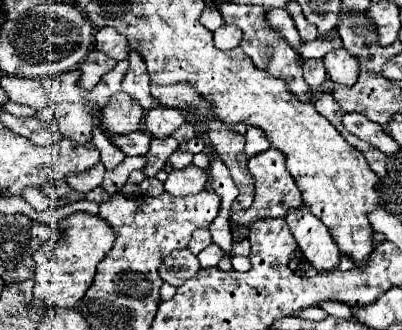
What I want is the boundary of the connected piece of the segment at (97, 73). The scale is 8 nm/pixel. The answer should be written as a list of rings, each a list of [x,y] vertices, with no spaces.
[[[89,52],[89,56],[77,66],[77,70],[81,72],[79,76],[79,88],[85,90],[85,92],[91,92],[103,74],[107,74],[117,62],[107,58],[105,54],[101,52]]]

